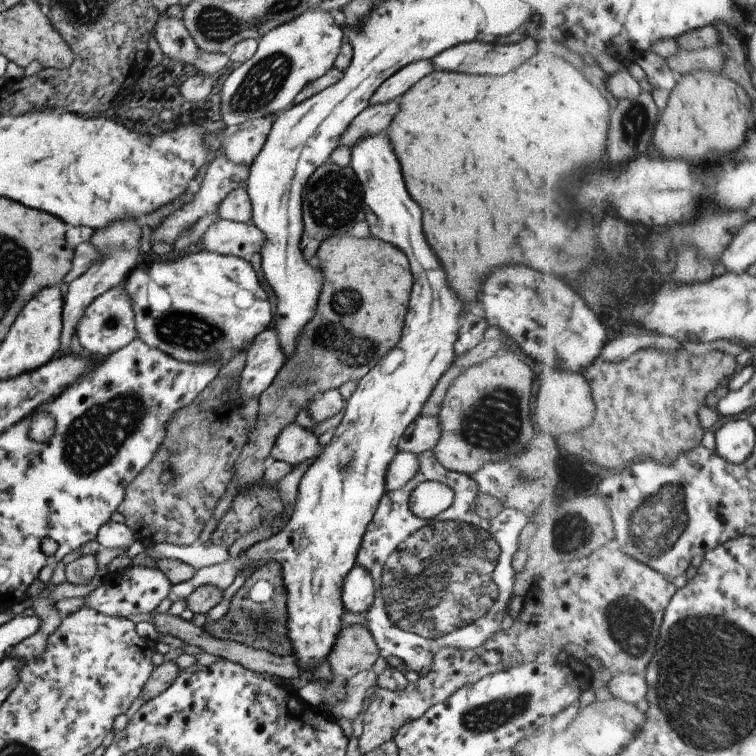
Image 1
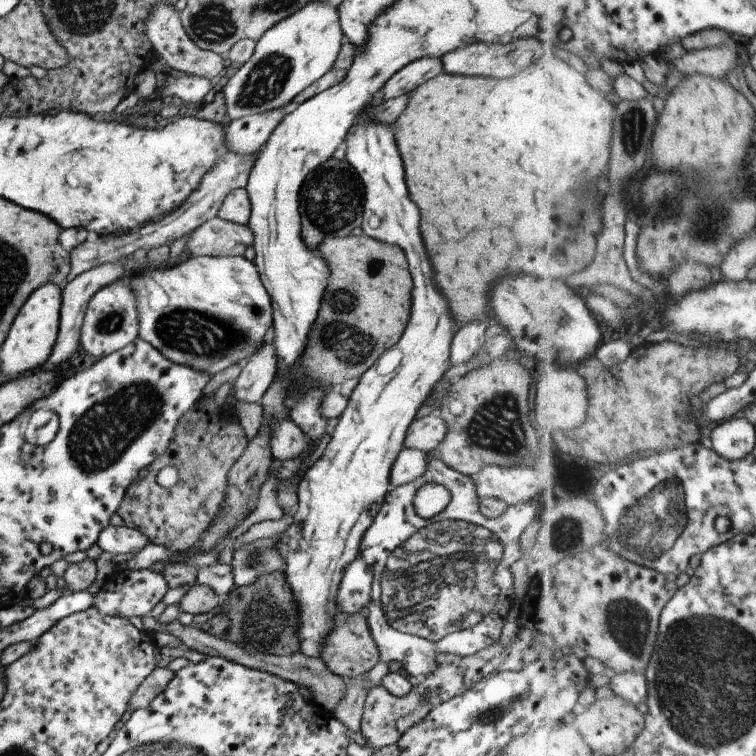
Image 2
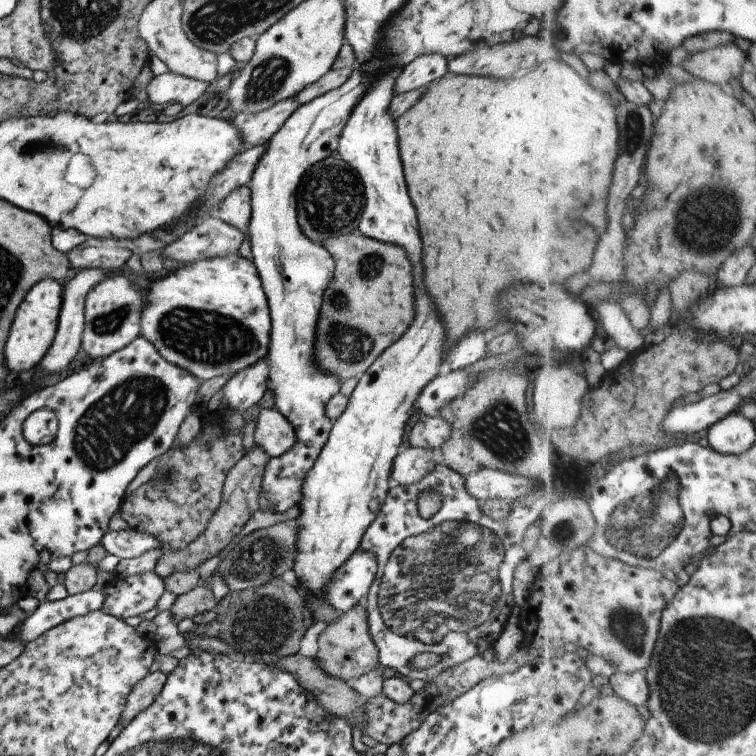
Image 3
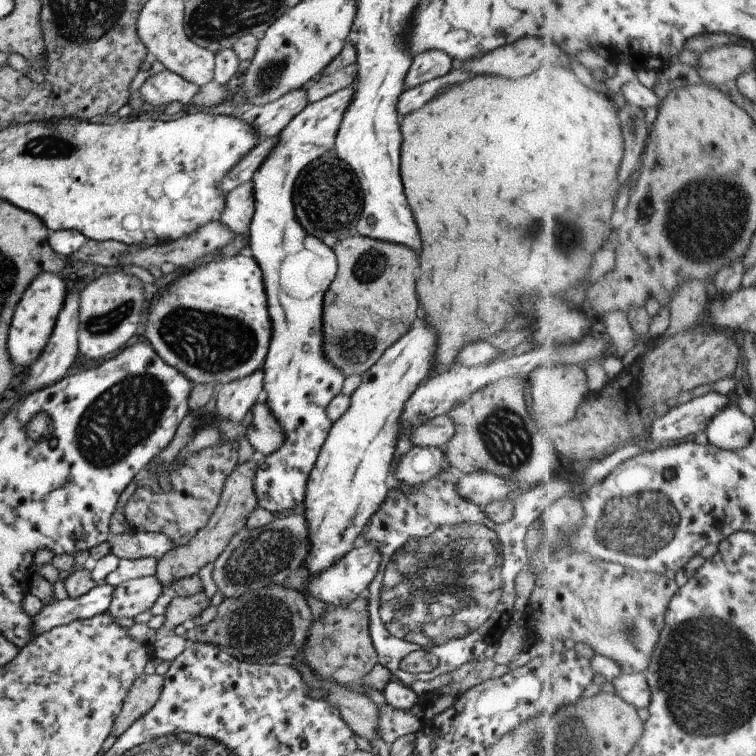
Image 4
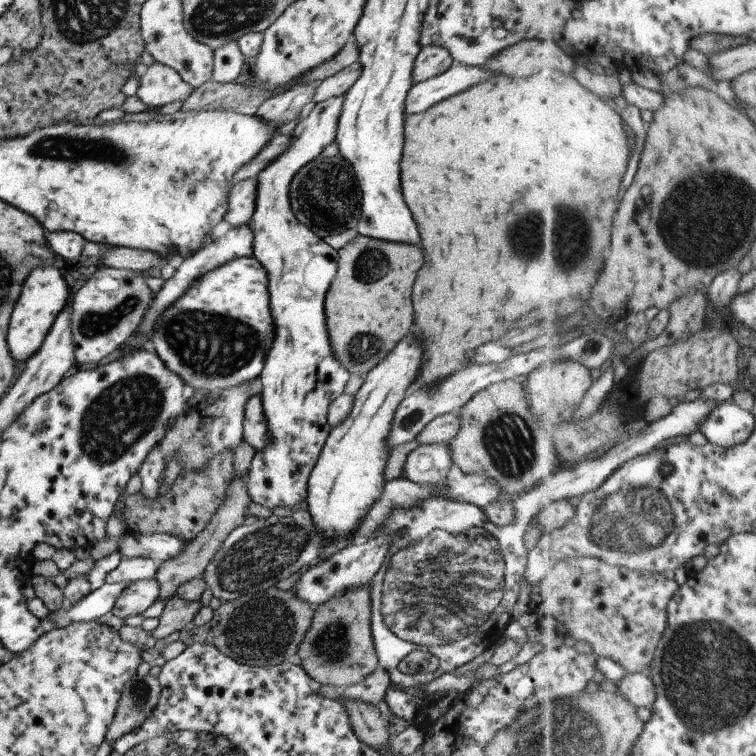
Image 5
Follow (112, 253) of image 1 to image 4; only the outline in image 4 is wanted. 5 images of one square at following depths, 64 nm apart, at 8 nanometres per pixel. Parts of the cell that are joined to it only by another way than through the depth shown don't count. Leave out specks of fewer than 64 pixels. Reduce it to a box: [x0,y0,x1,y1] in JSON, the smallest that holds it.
[21,279,84,397]

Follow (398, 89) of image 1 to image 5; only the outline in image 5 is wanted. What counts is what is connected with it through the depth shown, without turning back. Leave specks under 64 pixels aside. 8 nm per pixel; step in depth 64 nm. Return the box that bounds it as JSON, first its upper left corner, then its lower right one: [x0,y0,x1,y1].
[412,46,453,85]

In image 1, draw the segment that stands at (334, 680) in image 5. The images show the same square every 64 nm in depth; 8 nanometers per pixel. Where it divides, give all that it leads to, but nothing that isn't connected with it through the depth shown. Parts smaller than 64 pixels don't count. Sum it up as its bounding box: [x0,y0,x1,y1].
[326,624,379,681]

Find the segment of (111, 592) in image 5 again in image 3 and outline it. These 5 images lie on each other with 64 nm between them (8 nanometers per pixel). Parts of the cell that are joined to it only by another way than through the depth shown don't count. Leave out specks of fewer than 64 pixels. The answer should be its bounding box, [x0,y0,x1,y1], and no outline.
[4,589,106,643]

